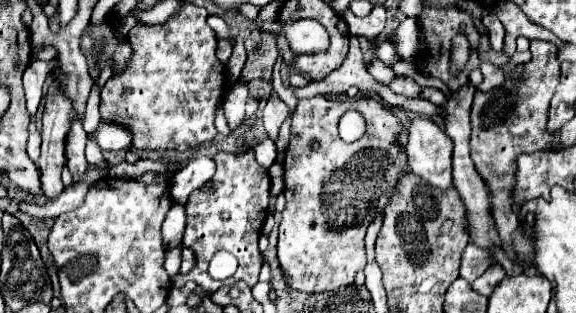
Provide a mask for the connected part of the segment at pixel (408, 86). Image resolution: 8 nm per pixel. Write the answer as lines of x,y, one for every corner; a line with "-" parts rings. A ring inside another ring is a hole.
395,74
395,80
389,82
389,88
397,94
403,94
403,96
411,96
411,98
417,98
419,92
421,92
421,86
409,78
409,76
403,76
403,74

